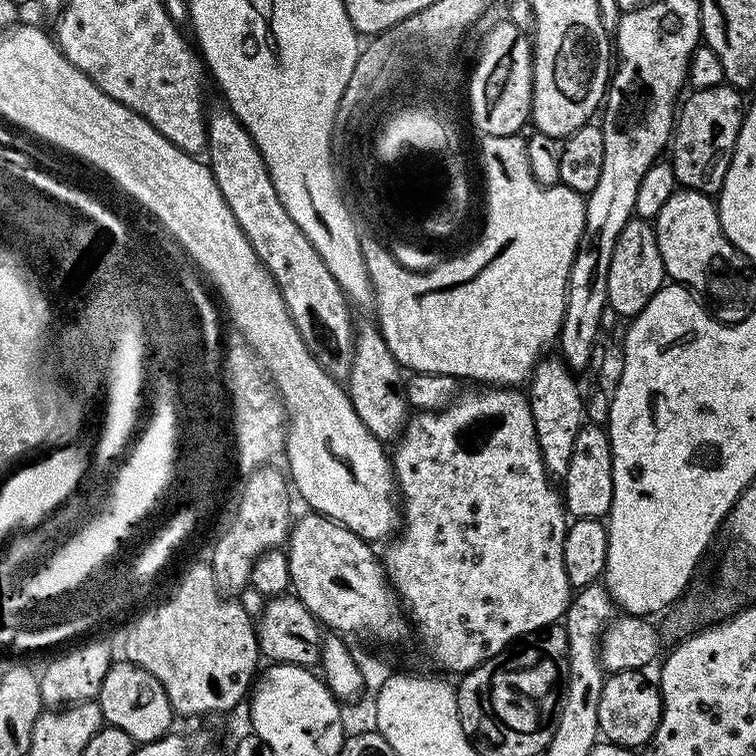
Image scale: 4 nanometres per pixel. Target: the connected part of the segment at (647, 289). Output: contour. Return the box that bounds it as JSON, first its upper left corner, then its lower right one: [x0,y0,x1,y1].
[607,216,666,318]

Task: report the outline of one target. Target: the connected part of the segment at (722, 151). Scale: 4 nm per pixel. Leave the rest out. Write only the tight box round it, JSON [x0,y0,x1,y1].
[670,82,746,197]

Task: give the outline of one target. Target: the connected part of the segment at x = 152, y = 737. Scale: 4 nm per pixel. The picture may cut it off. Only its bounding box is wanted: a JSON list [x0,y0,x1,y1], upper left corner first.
[98,662,174,745]

